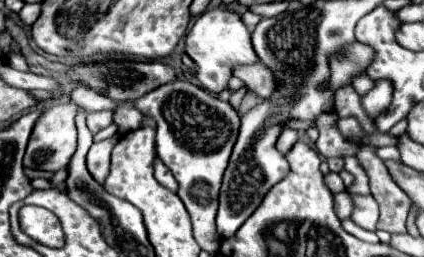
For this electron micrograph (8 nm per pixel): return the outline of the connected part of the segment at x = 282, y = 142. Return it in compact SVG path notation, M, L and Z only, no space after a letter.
M283 130L281 136L279 136L279 140L277 140L277 148L279 148L281 154L287 154L289 148L291 148L295 142L297 142L297 132L295 132L295 130Z

